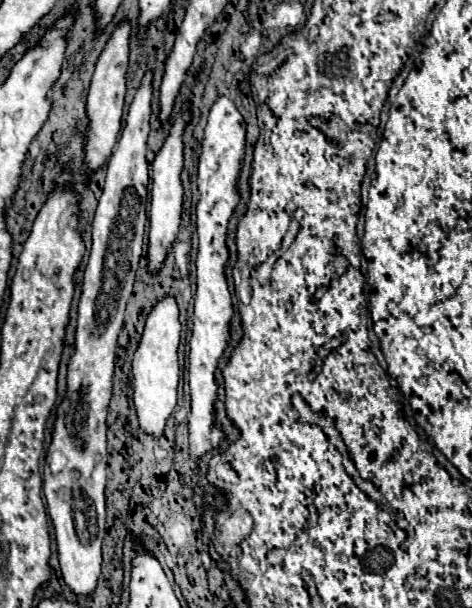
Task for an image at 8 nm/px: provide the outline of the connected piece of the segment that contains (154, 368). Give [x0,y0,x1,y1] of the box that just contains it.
[132,296,180,436]

